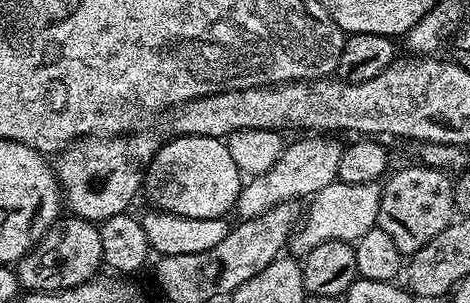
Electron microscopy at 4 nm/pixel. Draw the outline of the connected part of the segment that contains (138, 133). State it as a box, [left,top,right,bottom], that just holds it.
[54,130,161,222]

